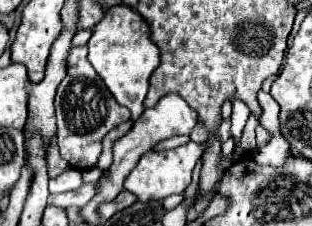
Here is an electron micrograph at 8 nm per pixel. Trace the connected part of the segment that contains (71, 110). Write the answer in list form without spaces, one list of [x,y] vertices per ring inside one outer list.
[[[73,46],[69,52],[69,60],[67,60],[67,76],[63,78],[63,82],[57,88],[57,96],[55,96],[55,110],[57,110],[57,146],[61,152],[61,158],[65,158],[73,168],[77,170],[89,170],[97,166],[97,160],[101,156],[103,150],[103,138],[109,130],[113,130],[115,126],[119,126],[121,122],[129,120],[129,112],[127,108],[123,108],[113,96],[111,92],[107,92],[107,86],[103,84],[103,80],[97,76],[97,72],[93,70],[93,66],[87,60],[87,46]]]

